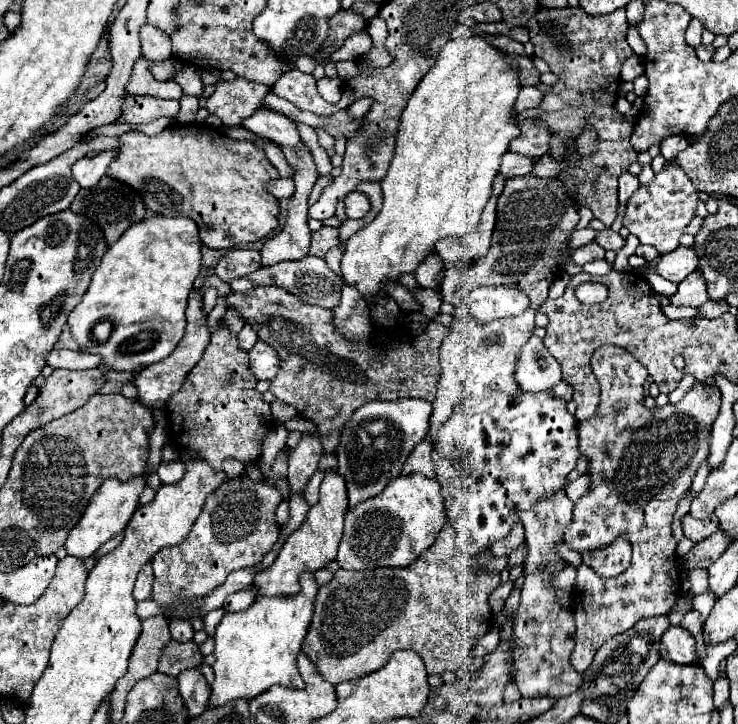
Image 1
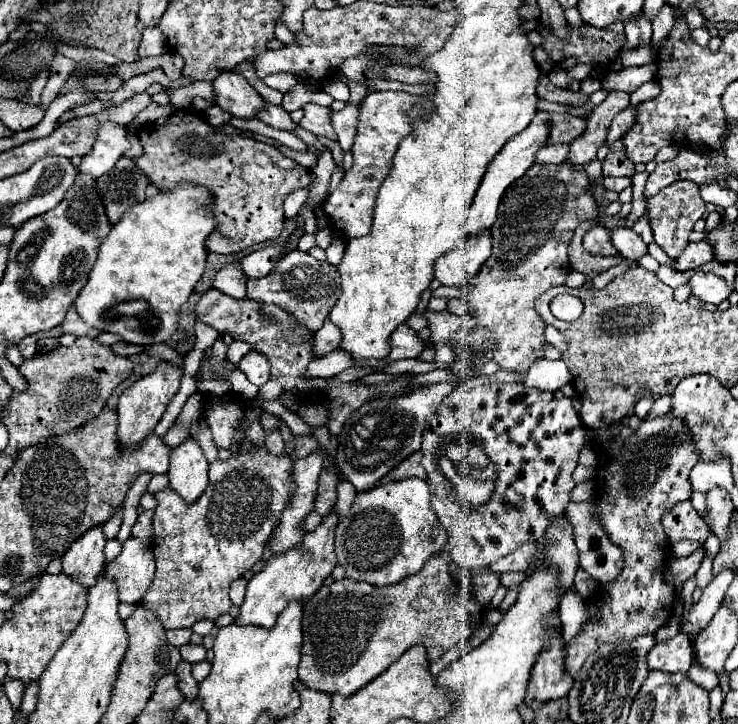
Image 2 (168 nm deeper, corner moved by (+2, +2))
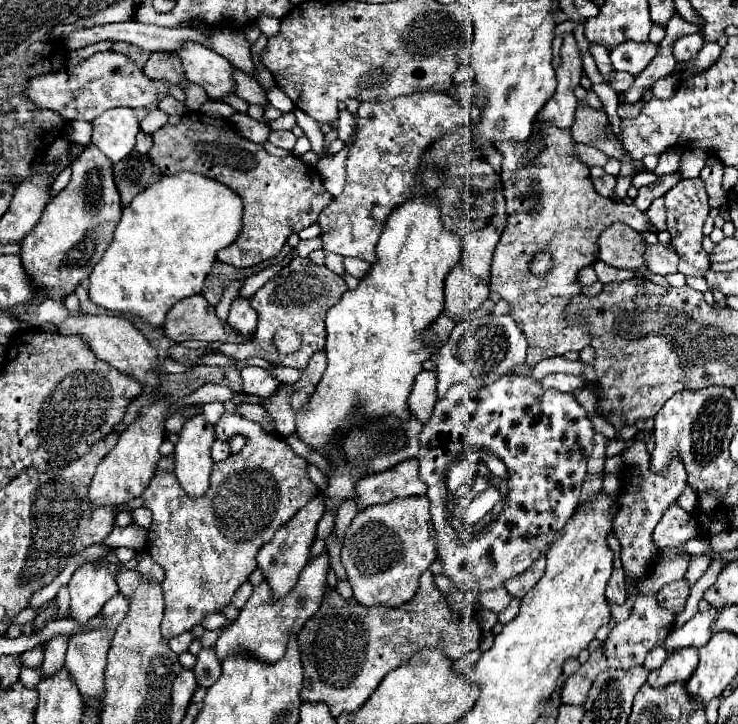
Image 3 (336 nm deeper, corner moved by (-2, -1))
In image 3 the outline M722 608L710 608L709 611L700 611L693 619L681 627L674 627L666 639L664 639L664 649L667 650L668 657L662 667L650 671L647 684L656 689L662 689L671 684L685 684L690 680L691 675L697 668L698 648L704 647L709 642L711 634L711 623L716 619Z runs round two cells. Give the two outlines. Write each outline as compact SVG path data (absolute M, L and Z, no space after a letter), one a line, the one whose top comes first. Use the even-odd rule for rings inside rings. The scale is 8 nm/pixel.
M722 608L700 611L685 625L674 627L664 639L664 649L667 650L667 654L678 652L679 649L702 648L707 645L712 637L711 623L721 611Z
M698 648L679 649L668 654L662 667L650 671L647 684L656 689L662 689L671 684L685 684L697 668Z

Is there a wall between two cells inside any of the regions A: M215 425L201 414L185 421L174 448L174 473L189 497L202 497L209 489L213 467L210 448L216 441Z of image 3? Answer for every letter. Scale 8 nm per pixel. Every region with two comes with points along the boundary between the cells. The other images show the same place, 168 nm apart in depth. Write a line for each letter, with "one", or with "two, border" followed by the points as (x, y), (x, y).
A: one

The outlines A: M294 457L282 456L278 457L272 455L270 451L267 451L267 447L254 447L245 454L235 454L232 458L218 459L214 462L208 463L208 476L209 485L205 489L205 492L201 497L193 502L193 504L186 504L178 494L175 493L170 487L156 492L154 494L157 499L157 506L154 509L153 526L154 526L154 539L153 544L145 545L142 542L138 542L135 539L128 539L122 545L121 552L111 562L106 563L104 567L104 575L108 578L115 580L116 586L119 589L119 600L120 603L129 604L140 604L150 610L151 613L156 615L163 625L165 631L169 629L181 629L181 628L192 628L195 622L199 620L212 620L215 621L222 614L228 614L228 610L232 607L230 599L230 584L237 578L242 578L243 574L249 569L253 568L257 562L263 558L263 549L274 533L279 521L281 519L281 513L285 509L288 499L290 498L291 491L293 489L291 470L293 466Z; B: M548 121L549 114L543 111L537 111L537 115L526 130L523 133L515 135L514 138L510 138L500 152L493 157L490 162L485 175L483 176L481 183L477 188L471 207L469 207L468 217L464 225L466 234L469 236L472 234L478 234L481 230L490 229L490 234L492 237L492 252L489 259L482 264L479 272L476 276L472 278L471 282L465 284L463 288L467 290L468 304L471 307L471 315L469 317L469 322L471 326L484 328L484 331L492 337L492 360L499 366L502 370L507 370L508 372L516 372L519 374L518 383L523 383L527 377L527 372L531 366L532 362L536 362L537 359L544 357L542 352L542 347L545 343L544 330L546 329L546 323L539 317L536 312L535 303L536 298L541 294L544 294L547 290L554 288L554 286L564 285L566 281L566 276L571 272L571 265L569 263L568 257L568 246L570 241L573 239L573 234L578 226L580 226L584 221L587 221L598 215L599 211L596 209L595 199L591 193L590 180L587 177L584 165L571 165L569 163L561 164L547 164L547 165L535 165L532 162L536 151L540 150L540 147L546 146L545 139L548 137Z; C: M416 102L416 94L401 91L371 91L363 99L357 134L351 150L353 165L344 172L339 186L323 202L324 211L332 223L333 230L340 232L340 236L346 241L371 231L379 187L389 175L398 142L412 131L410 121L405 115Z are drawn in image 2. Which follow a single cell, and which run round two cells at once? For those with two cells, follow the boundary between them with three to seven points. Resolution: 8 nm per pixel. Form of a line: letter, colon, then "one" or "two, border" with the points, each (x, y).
A: two, border (150, 545), (155, 563), (154, 574), (139, 603)
B: two, border (534, 163), (502, 193), (496, 217), (490, 228)
C: one

